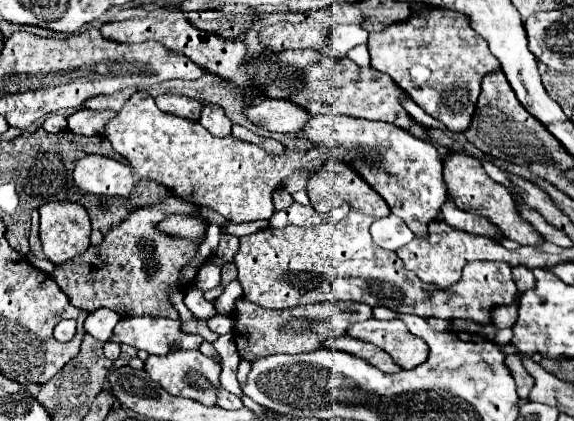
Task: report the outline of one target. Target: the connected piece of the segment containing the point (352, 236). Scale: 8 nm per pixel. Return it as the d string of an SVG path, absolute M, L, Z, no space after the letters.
M349 211L349 215L339 223L327 223L317 227L289 227L289 229L273 229L267 227L259 233L241 237L239 251L233 259L239 271L239 283L243 287L243 299L267 307L267 309L287 309L303 303L317 301L359 301L369 307L383 305L397 313L415 313L419 317L439 317L439 319L469 319L477 327L481 327L481 335L495 343L497 327L493 325L491 311L499 305L509 305L517 297L517 285L511 279L511 267L503 261L473 261L465 265L463 277L459 285L453 289L437 289L433 285L423 283L419 277L413 277L403 267L403 261L393 253L385 251L373 243L369 227L375 219L365 217L361 211Z

